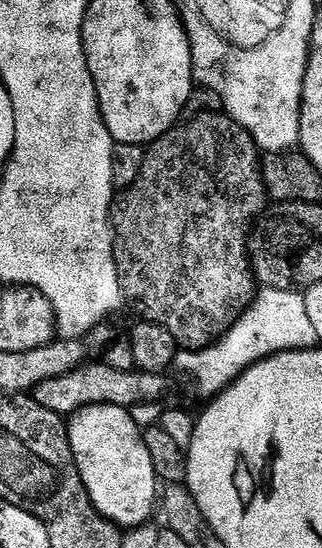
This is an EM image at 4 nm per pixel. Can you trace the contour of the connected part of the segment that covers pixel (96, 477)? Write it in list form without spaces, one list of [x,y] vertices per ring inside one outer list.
[[[88,406],[81,408],[69,417],[66,425],[68,442],[72,450],[72,458],[80,470],[80,478],[101,516],[107,516],[113,524],[125,530],[137,528],[147,523],[150,516],[155,515],[156,501],[160,496],[160,481],[152,466],[152,457],[148,454],[146,437],[143,429],[132,420],[129,408],[120,406]]]

